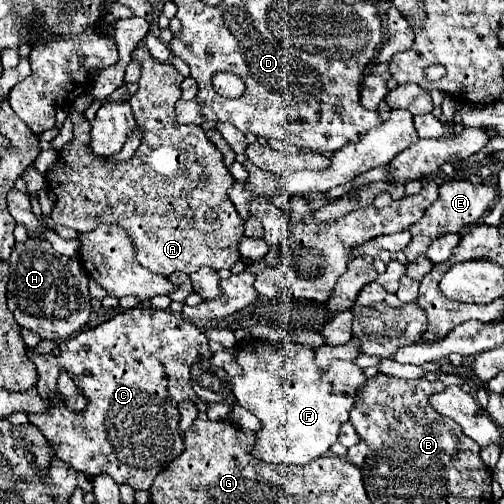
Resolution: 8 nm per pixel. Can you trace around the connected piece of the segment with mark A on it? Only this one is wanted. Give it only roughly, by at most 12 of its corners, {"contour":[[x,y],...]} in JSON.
{"contour":[[139,46],[127,162],[73,138],[51,220],[117,224],[153,274],[231,268],[243,220],[221,152],[175,120],[183,76]]}

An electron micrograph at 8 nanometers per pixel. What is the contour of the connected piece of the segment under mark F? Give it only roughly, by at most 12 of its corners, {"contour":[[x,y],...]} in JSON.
{"contour":[[237,344],[237,402],[261,420],[253,456],[305,466],[349,420],[359,366]]}

